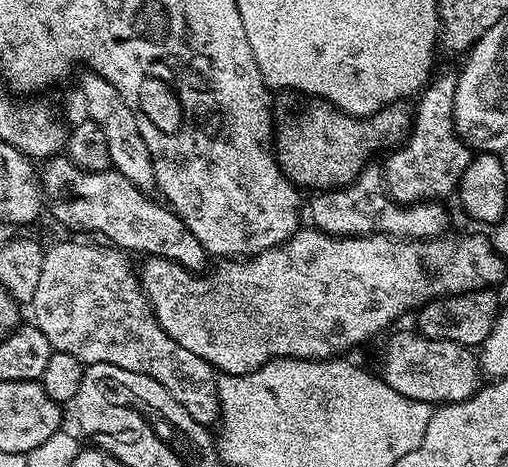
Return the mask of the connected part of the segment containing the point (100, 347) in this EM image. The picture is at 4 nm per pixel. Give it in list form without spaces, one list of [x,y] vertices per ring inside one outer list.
[[[60,241],[57,245],[51,246],[49,244],[45,248],[44,258],[42,259],[42,275],[38,278],[38,287],[34,290],[34,299],[30,302],[30,309],[32,309],[31,320],[40,328],[42,335],[46,335],[46,339],[50,339],[53,350],[66,352],[67,355],[74,356],[83,366],[93,365],[94,363],[110,363],[114,367],[122,367],[122,371],[134,371],[138,375],[146,375],[158,383],[162,383],[162,387],[166,387],[166,391],[170,391],[170,395],[174,395],[174,399],[178,403],[182,403],[182,407],[186,407],[188,414],[199,425],[212,427],[212,424],[217,424],[220,415],[220,394],[216,391],[218,377],[212,366],[207,365],[198,355],[186,351],[186,347],[181,347],[180,344],[174,343],[174,339],[170,339],[170,335],[166,335],[166,331],[162,331],[158,319],[152,314],[152,309],[148,305],[148,298],[144,296],[140,283],[134,283],[138,273],[134,265],[132,269],[131,263],[127,261],[129,258],[115,247],[109,247],[104,243],[99,244],[91,245],[88,241]]]

